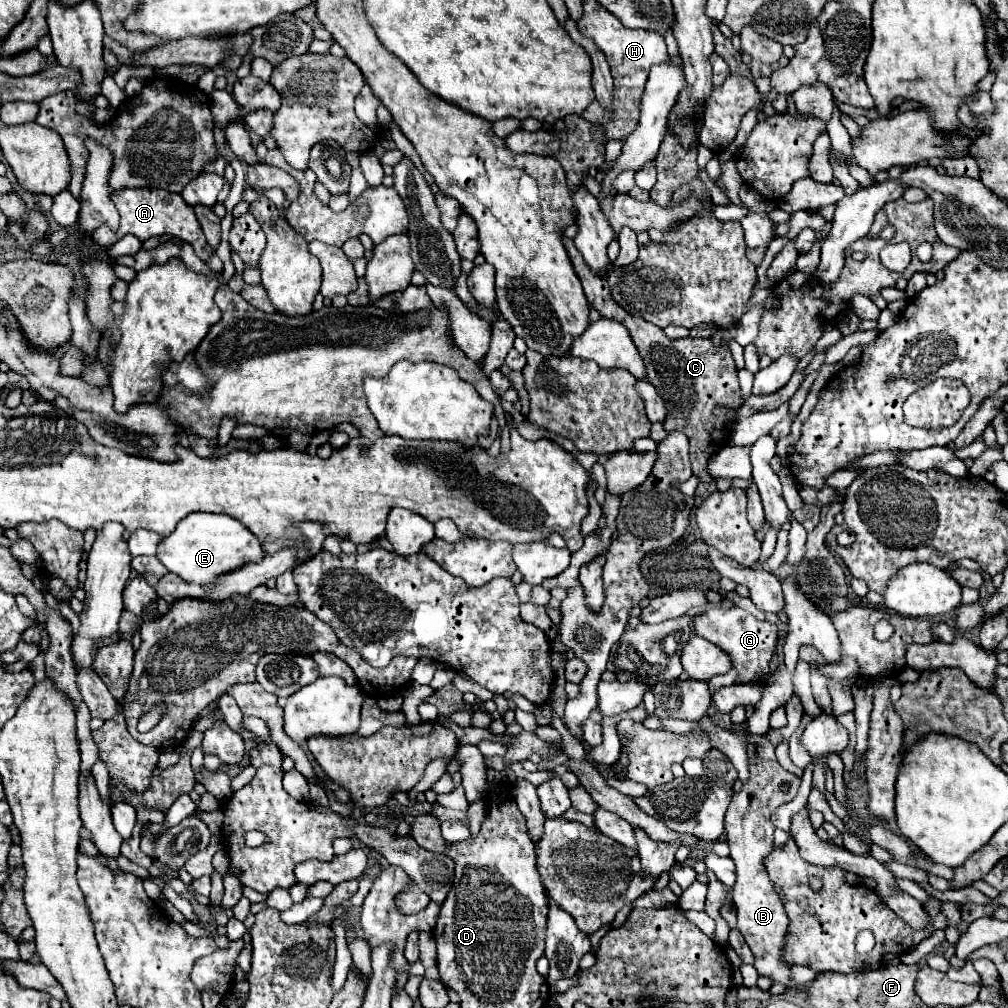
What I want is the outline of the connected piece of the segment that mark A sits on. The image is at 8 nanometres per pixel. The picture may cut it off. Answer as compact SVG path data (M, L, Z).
M122 189L122 191L114 193L114 205L120 213L120 227L116 231L110 231L110 227L98 227L98 231L94 231L94 241L98 245L110 247L116 239L124 237L126 233L136 235L140 241L170 233L170 235L182 239L184 243L190 243L202 261L208 261L212 257L214 251L206 243L206 237L194 215L194 209L184 203L182 195L166 193L162 189Z

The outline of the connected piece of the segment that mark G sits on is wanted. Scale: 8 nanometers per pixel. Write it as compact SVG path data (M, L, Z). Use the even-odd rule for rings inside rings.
M708 607L704 613L694 617L692 625L696 635L712 641L714 645L724 649L732 657L732 663L738 671L736 683L766 683L768 681L768 675L770 675L768 661L772 659L776 637L778 637L776 625L768 621L760 621L740 607Z

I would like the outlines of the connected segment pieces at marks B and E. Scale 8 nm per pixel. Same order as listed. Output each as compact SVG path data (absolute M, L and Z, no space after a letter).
M748 735L748 769L750 777L738 793L734 793L730 807L726 811L726 843L730 845L730 857L736 863L736 885L734 885L734 905L738 913L738 929L744 935L748 947L754 955L754 967L760 977L772 979L772 983L792 985L792 969L782 959L790 919L786 915L784 903L776 887L766 875L764 859L774 849L772 833L774 825L770 823L770 813L792 801L800 789L802 777L786 771L774 753L774 745L768 735Z
M194 513L178 523L176 531L158 543L156 551L158 561L178 577L188 583L212 583L218 575L226 571L234 571L236 567L248 561L260 561L264 557L262 545L252 531L246 531L234 517L228 515L210 515L210 513Z

